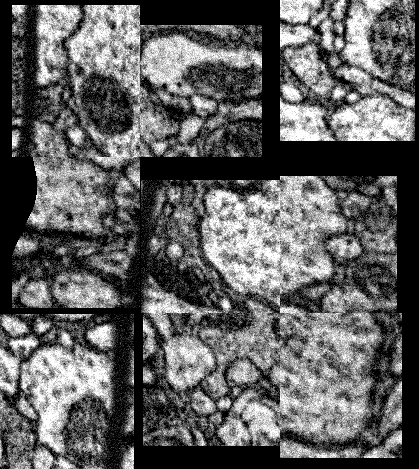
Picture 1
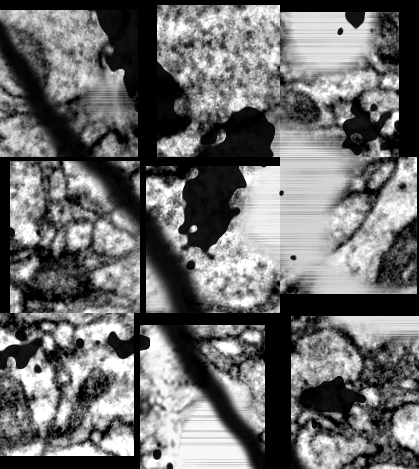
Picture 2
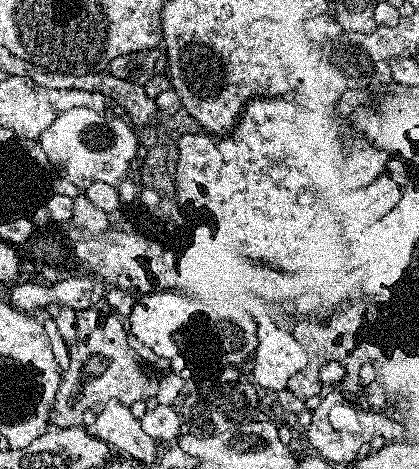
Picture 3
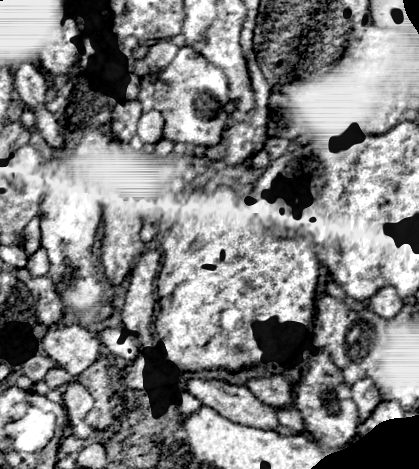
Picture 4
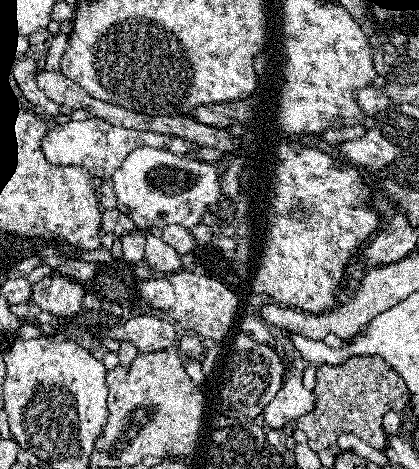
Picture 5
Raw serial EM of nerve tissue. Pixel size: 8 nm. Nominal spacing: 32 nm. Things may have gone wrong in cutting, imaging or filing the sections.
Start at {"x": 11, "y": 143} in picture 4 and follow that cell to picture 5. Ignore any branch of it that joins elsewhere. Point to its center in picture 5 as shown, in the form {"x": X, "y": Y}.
{"x": 127, "y": 353}

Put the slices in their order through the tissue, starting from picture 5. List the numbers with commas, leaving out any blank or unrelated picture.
5, 2, 3, 1, 4

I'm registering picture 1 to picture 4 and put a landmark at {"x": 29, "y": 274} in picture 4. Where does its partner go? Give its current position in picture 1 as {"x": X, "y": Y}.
{"x": 215, "y": 116}

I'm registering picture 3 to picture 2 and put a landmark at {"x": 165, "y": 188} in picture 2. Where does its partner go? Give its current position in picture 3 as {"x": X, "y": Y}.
{"x": 211, "y": 148}

